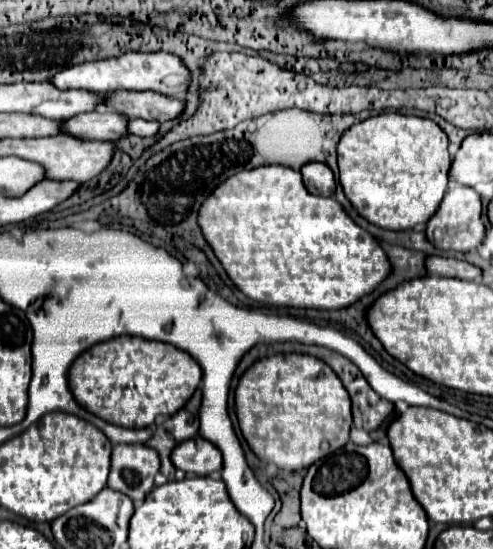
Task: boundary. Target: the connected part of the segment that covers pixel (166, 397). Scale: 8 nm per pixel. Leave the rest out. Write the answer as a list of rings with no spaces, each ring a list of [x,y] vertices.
[[[120,335],[96,343],[88,351],[84,351],[72,363],[68,379],[76,401],[96,417],[108,423],[116,423],[120,427],[150,427],[158,415],[172,415],[176,413],[176,409],[182,409],[188,403],[188,397],[192,397],[192,393],[202,381],[202,367],[188,353],[168,343],[148,341],[132,335]]]

